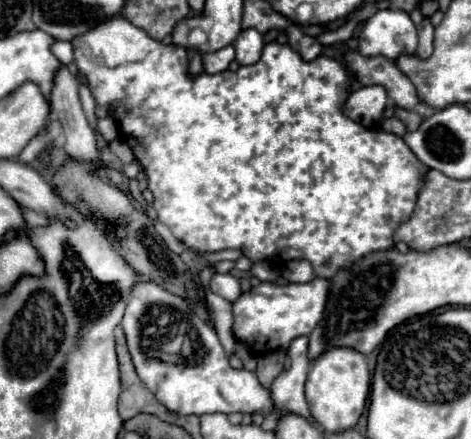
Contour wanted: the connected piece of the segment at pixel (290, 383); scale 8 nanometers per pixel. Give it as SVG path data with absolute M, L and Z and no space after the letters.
M299 336L291 342L289 358L291 368L281 372L271 384L273 400L295 400L295 414L301 414L313 422L305 400L305 382L311 368L311 362L307 358L307 336Z

